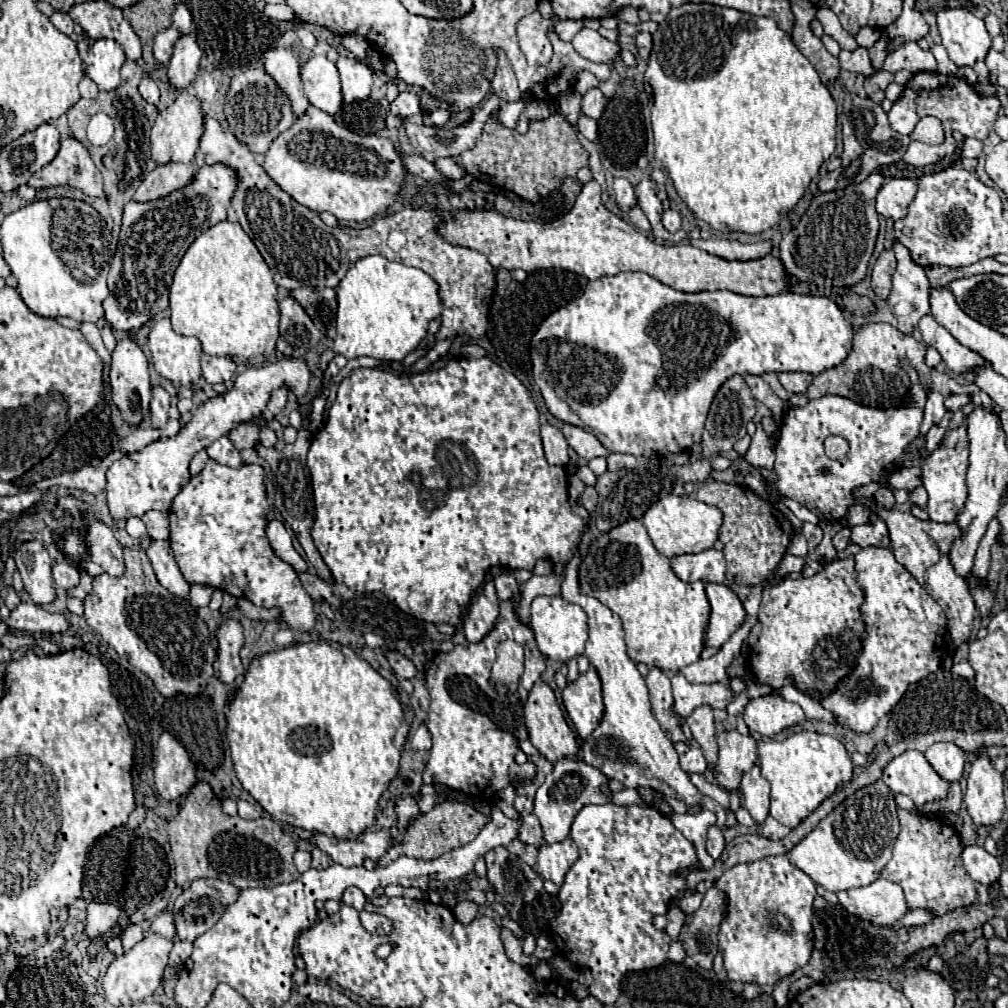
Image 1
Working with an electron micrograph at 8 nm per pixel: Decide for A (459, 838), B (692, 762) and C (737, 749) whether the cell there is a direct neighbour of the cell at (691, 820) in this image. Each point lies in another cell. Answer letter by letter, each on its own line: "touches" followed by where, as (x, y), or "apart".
A: apart
B: apart
C: apart

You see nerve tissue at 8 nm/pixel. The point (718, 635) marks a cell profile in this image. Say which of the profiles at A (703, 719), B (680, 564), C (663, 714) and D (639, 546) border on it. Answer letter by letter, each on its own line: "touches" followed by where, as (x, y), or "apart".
A: apart
B: touches (714, 582)
C: apart
D: touches (708, 614)

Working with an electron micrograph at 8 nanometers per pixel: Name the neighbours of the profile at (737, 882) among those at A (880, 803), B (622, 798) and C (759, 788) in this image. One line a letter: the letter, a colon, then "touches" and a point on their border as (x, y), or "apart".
A: touches (800, 869)
B: apart
C: apart

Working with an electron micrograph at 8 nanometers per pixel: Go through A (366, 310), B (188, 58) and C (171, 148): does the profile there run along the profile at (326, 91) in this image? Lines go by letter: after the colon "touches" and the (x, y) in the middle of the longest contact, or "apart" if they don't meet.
A: apart
B: apart
C: apart

